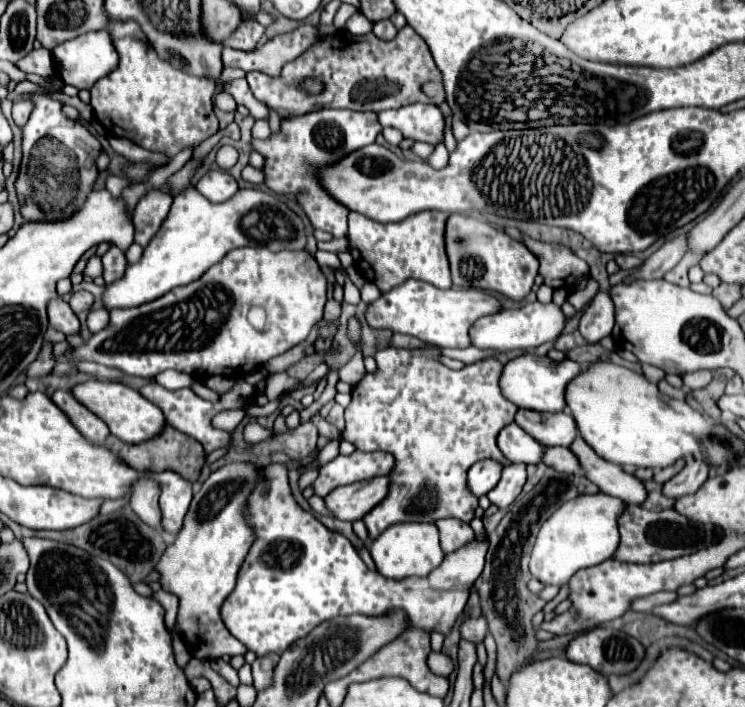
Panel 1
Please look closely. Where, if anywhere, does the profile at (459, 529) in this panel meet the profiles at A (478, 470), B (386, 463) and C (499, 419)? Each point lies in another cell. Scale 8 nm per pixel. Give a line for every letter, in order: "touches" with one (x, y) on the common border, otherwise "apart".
A: apart
B: apart
C: touches (452, 517)

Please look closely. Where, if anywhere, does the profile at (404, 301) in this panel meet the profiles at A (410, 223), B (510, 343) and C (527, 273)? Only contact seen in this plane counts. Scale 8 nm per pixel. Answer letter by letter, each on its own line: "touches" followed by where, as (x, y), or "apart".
A: touches (418, 279)
B: touches (475, 321)
C: touches (473, 288)

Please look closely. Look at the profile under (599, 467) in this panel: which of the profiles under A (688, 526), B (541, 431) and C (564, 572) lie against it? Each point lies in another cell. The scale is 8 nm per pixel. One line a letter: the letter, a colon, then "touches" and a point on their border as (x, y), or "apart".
A: touches (633, 504)
B: touches (573, 441)
C: touches (613, 496)

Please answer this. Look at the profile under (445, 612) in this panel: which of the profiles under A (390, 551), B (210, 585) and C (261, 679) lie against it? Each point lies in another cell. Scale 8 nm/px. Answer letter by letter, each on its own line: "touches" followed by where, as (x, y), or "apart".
A: touches (410, 576)
B: touches (238, 574)
C: touches (269, 653)

